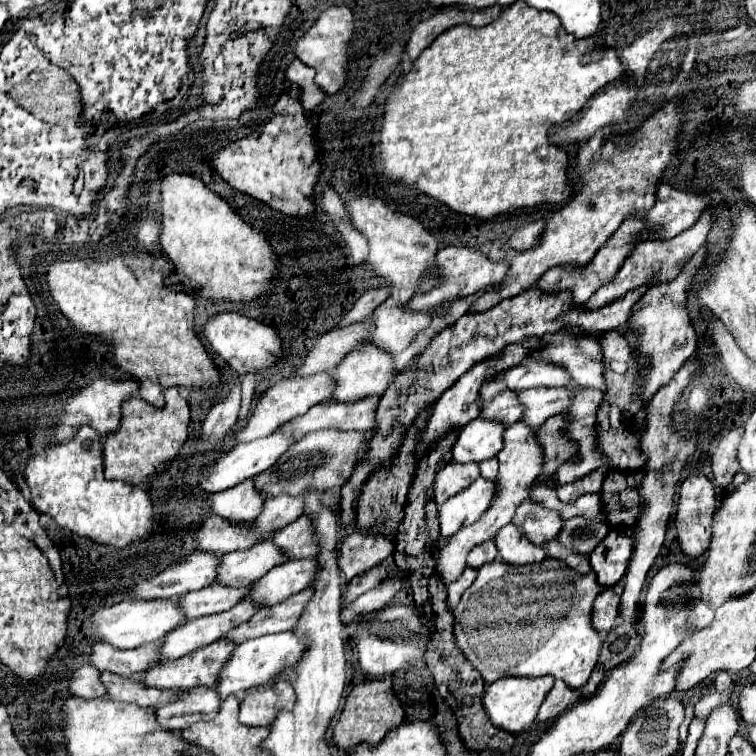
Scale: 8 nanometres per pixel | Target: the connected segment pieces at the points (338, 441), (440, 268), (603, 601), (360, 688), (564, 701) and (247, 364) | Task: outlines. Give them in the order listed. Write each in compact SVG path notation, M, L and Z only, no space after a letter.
M318 430L306 434L300 442L294 444L280 460L264 472L262 476L256 476L256 488L266 496L274 498L278 494L304 494L306 490L332 490L340 488L348 482L358 462L368 452L368 442L374 436L374 430Z
M446 246L436 256L436 272L442 278L440 288L434 288L426 294L414 296L414 300L410 300L410 304L406 304L406 308L410 308L410 310L430 310L430 308L438 306L442 302L470 296L470 294L478 292L480 288L486 288L488 284L502 282L508 274L508 268L510 268L508 260L492 262L486 254L482 254L478 250L472 250L472 248L466 248L466 246Z
M622 582L604 588L598 594L594 602L594 616L592 616L592 624L598 632L608 632L616 626L620 616L620 596L622 596Z
M390 680L364 682L364 684L358 684L348 694L340 720L334 728L332 742L342 750L350 750L362 742L378 744L384 738L384 734L388 732L388 728L396 728L396 724L402 724L402 720L404 720L404 708L392 690L392 682Z
M600 662L600 664L596 666L596 670L594 670L594 674L590 676L588 684L582 686L582 688L578 688L578 690L572 690L566 682L556 680L556 684L554 684L554 688L548 692L548 696L546 696L544 704L542 704L542 708L540 708L538 716L536 716L536 720L538 720L538 722L552 720L552 718L556 718L560 712L564 712L564 710L568 710L572 704L576 704L578 700L584 700L584 698L592 696L592 694L596 692L598 684L604 680L604 674L606 674L608 670L610 670L610 668Z
M218 314L212 320L208 320L204 328L206 340L216 356L220 356L234 372L238 374L256 374L260 370L270 368L282 354L282 340L278 336L278 330L274 330L268 324L262 324L258 320L252 320L242 314Z

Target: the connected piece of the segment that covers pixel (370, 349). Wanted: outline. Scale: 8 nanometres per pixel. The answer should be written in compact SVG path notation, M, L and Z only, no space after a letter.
M368 344L366 348L358 348L354 352L350 352L342 364L338 364L332 372L332 376L336 378L336 390L332 394L334 400L338 402L350 402L350 400L362 400L366 396L382 396L388 388L388 384L392 382L396 374L396 366L394 366L394 360L388 352Z

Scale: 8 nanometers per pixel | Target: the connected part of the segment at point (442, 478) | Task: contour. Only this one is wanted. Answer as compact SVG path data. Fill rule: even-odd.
M450 462L442 472L438 472L436 484L434 484L434 498L436 504L444 504L448 498L456 496L464 488L468 488L476 478L480 476L478 464L458 464Z

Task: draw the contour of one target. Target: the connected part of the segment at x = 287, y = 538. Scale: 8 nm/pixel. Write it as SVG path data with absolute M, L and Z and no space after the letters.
M302 514L296 522L278 530L274 536L274 544L278 544L290 558L302 556L318 556L320 540L314 532L314 524L306 514Z

